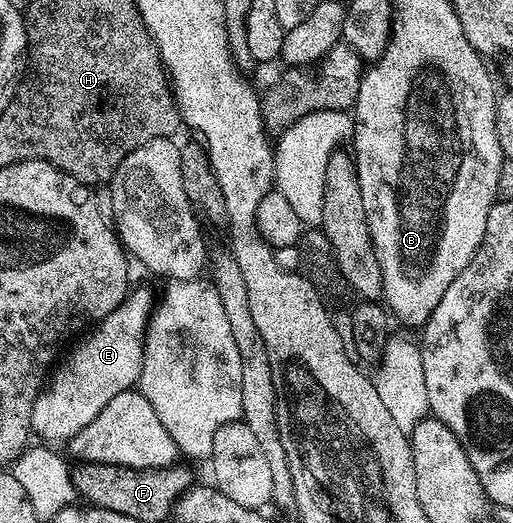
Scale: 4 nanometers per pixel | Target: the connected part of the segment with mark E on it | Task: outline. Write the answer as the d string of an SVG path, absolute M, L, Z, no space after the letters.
M136 289L126 296L123 304L111 311L111 315L98 321L80 338L82 341L70 351L65 362L62 360L56 366L57 374L55 369L35 399L29 428L36 436L38 433L42 437L38 437L42 442L68 443L87 427L87 423L91 423L91 419L95 419L95 415L99 415L99 411L103 411L107 403L111 403L111 399L115 399L115 395L140 382L145 331L155 308L155 297L145 289Z

